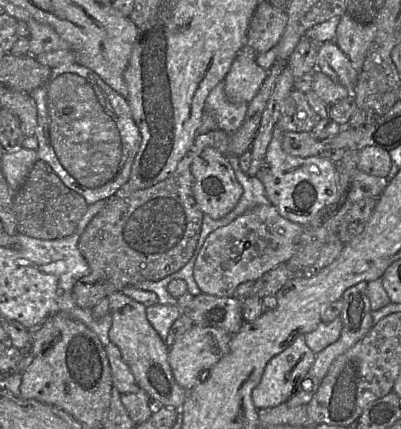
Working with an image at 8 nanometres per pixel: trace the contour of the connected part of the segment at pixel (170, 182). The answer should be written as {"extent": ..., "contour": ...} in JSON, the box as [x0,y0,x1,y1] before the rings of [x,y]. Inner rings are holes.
{"extent":[72,61,287,310],"contour":[[[277,61],[270,68],[267,78],[248,103],[245,118],[236,131],[228,133],[222,129],[215,129],[207,133],[197,134],[192,146],[169,177],[145,189],[130,189],[128,185],[124,184],[115,194],[107,198],[106,205],[92,218],[79,239],[79,250],[87,261],[90,272],[77,281],[72,289],[72,299],[78,307],[92,310],[102,298],[107,297],[112,292],[121,291],[125,286],[142,281],[161,280],[186,265],[197,245],[204,215],[193,196],[192,162],[196,155],[208,146],[218,149],[223,154],[236,156],[250,148],[258,131],[267,101],[286,64],[287,61]]]}

